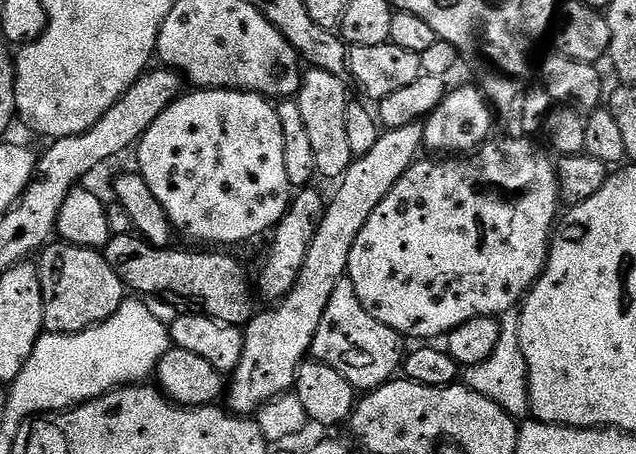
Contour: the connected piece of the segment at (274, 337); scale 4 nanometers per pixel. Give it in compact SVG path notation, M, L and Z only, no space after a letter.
M421 123L387 128L379 135L376 146L372 146L368 154L357 157L342 175L335 187L339 188L335 190L334 197L329 197L326 211L314 231L308 258L304 260L296 286L292 286L285 298L267 307L270 308L267 312L254 314L245 325L244 354L240 366L229 377L228 391L224 396L229 411L235 416L253 417L267 403L293 389L298 367L307 359L320 318L324 318L324 310L328 310L328 302L332 302L332 290L336 290L346 276L348 254L352 254L352 246L356 238L360 238L364 222L368 222L368 218L372 218L372 210L388 198L392 186L404 178L410 165L419 159L418 151L423 151L423 148Z

